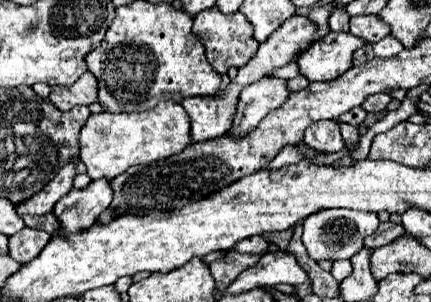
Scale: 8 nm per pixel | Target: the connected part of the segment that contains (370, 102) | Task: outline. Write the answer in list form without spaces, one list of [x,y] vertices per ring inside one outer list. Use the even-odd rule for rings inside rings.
[[[374,94],[374,96],[370,96],[370,98],[362,104],[362,108],[364,108],[368,114],[370,114],[370,112],[378,114],[378,112],[382,112],[382,110],[388,106],[390,100],[392,100],[390,94]]]

